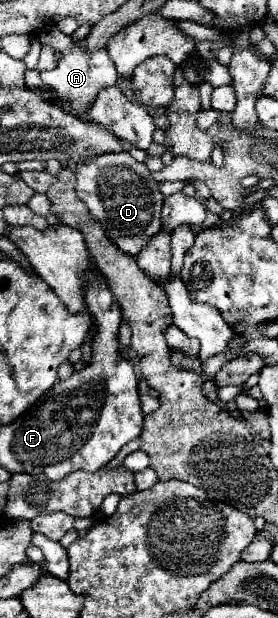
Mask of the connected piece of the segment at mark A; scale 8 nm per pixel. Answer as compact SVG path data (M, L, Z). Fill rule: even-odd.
M48 26L40 32L40 42L51 46L56 51L64 54L60 64L56 66L56 70L50 70L50 72L42 72L42 82L52 86L58 94L58 100L62 102L62 110L66 114L72 114L76 118L82 118L92 102L96 100L96 94L102 90L102 88L108 88L108 86L114 86L116 80L118 80L118 74L116 74L116 66L114 62L108 58L108 52L106 48L102 50L96 50L96 52L86 52L82 50L78 44L80 42L72 42L70 36L66 34L56 34L56 26Z

